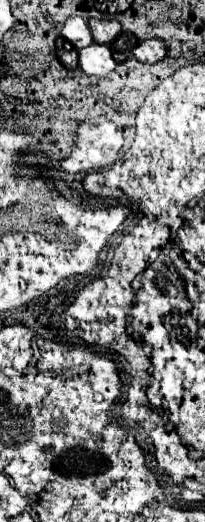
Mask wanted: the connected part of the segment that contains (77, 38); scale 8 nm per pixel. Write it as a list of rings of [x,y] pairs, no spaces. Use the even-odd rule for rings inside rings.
[[[71,16],[65,26],[63,26],[63,36],[75,46],[75,48],[87,48],[93,44],[93,36],[91,36],[91,28],[87,24],[87,20],[79,18],[79,16]]]

